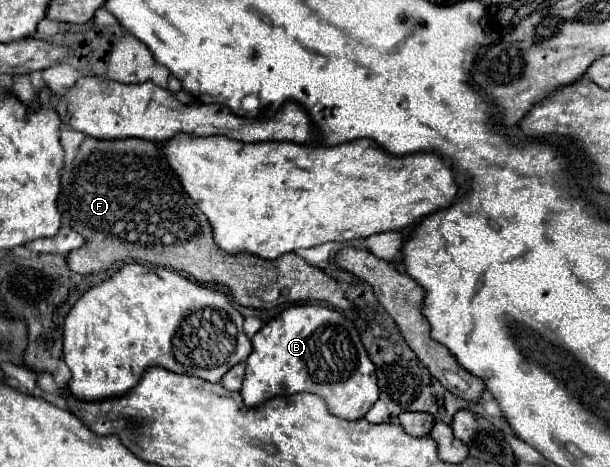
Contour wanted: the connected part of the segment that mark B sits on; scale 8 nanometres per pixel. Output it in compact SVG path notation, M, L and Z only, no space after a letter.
M317 304L291 306L291 308L283 310L275 320L265 324L253 336L251 342L253 342L253 352L247 358L247 374L245 374L243 388L241 388L243 402L249 408L257 408L275 396L311 392L311 394L321 396L327 402L329 412L333 412L335 416L339 416L343 420L359 420L371 410L371 406L379 398L375 366L369 360L369 356L359 340L359 332L341 312L337 312L333 308L317 306Z

